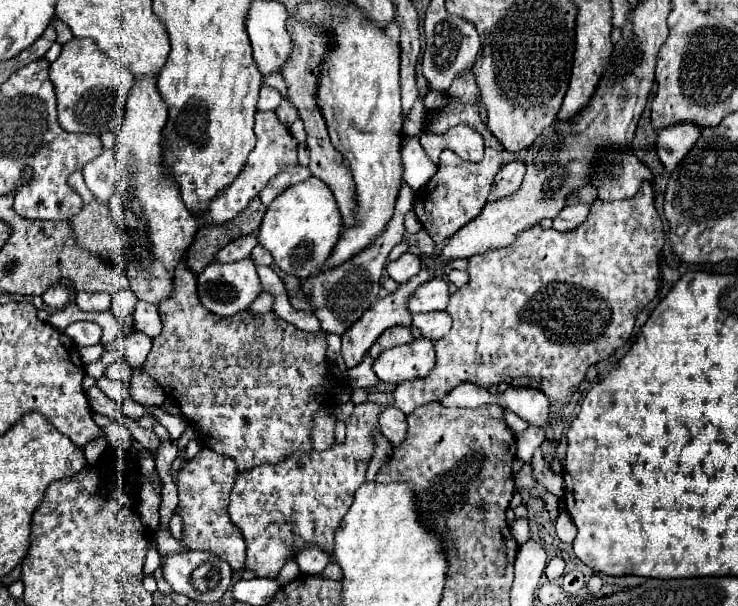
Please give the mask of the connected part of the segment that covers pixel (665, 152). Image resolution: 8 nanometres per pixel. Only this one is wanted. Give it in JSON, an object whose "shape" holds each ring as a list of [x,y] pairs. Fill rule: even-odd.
{"shape":[[[688,123],[688,125],[672,125],[656,135],[656,153],[662,161],[666,173],[672,173],[676,165],[688,155],[696,139],[700,137],[700,127]]]}

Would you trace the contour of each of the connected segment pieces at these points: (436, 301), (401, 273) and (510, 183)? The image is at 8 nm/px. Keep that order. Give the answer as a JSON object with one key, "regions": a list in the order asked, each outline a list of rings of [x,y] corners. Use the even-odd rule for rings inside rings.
{"regions":[[[[434,277],[432,281],[420,285],[410,301],[408,307],[412,313],[428,313],[428,311],[444,311],[450,297],[450,283],[444,277]]],[[[410,251],[402,253],[396,261],[390,261],[388,267],[386,267],[388,275],[390,275],[396,283],[406,283],[406,281],[412,279],[420,269],[422,269],[420,257],[414,255],[414,253],[410,253]]],[[[522,161],[506,163],[498,171],[498,175],[494,179],[494,185],[492,185],[488,201],[498,201],[498,199],[504,199],[508,195],[514,195],[520,189],[520,185],[522,185],[524,173],[526,173],[526,165]]]]}

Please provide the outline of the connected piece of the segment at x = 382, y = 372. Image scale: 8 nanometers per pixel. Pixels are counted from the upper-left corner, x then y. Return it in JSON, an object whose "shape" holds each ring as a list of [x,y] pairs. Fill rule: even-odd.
{"shape":[[[420,337],[406,345],[396,345],[380,353],[380,357],[372,363],[376,377],[384,383],[402,383],[426,377],[436,363],[434,343]]]}

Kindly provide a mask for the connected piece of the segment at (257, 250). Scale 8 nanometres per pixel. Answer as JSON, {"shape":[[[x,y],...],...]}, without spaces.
{"shape":[[[260,243],[252,249],[252,261],[258,265],[272,265],[272,255]]]}

